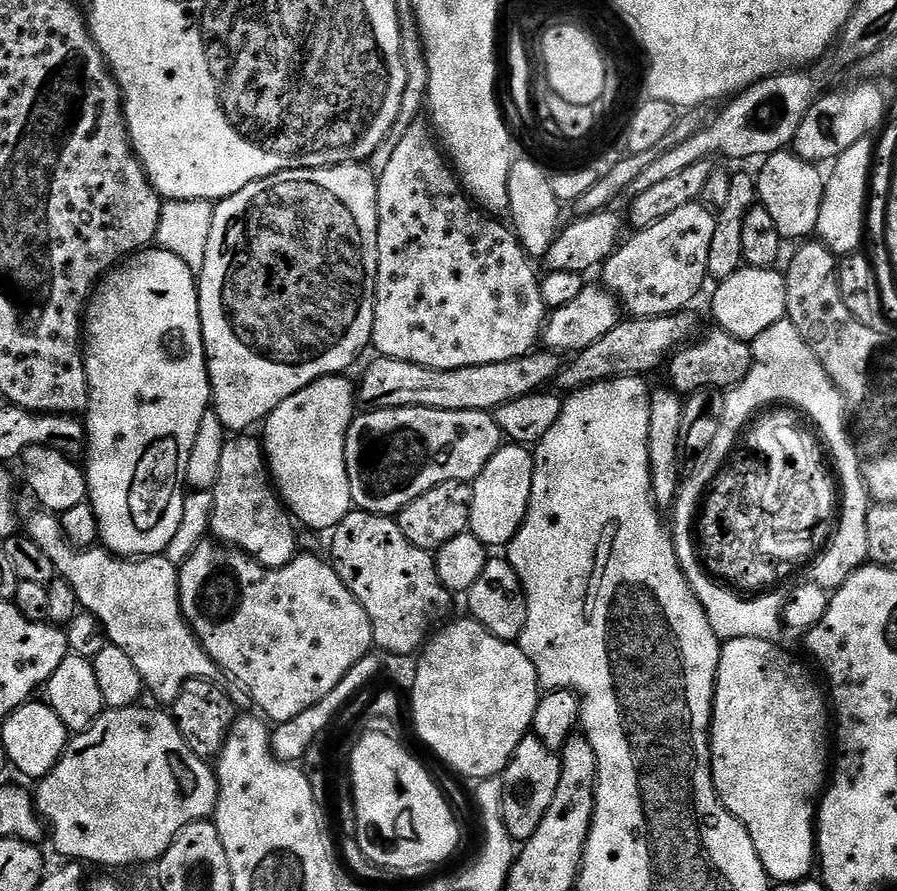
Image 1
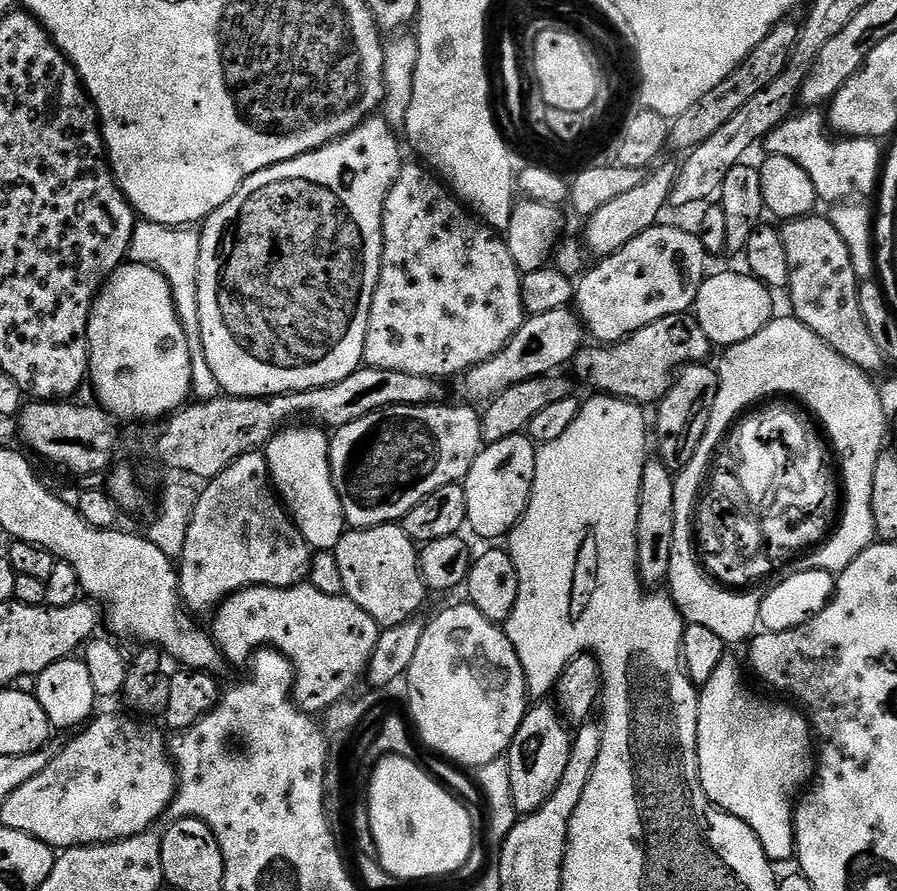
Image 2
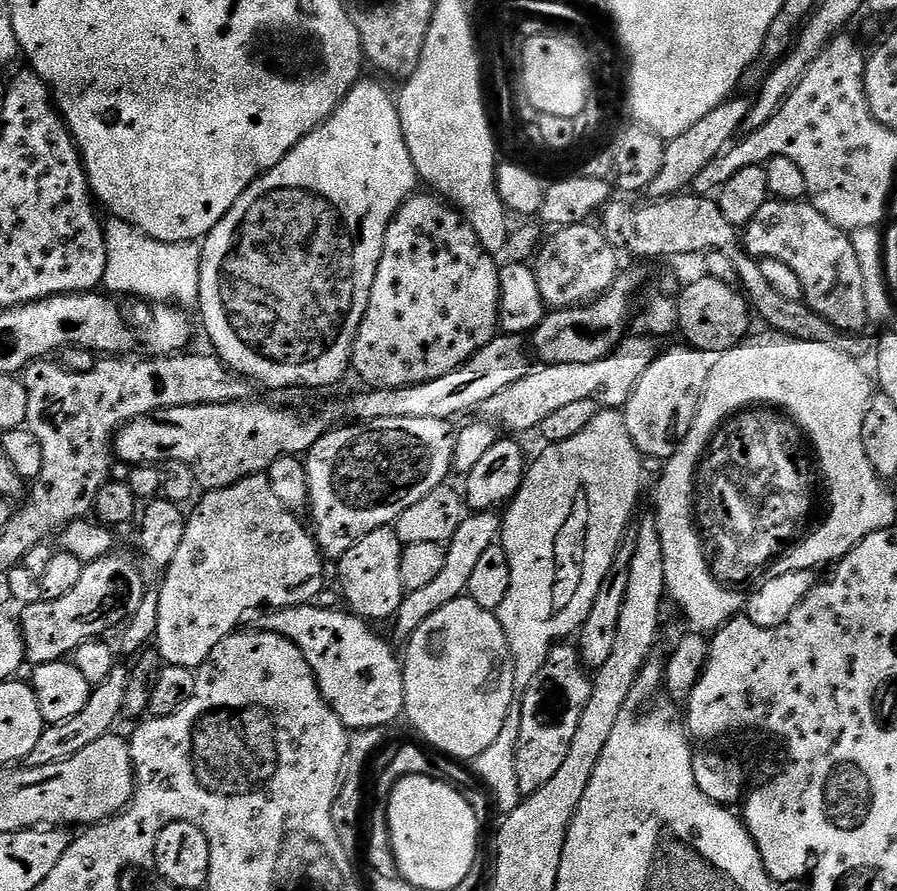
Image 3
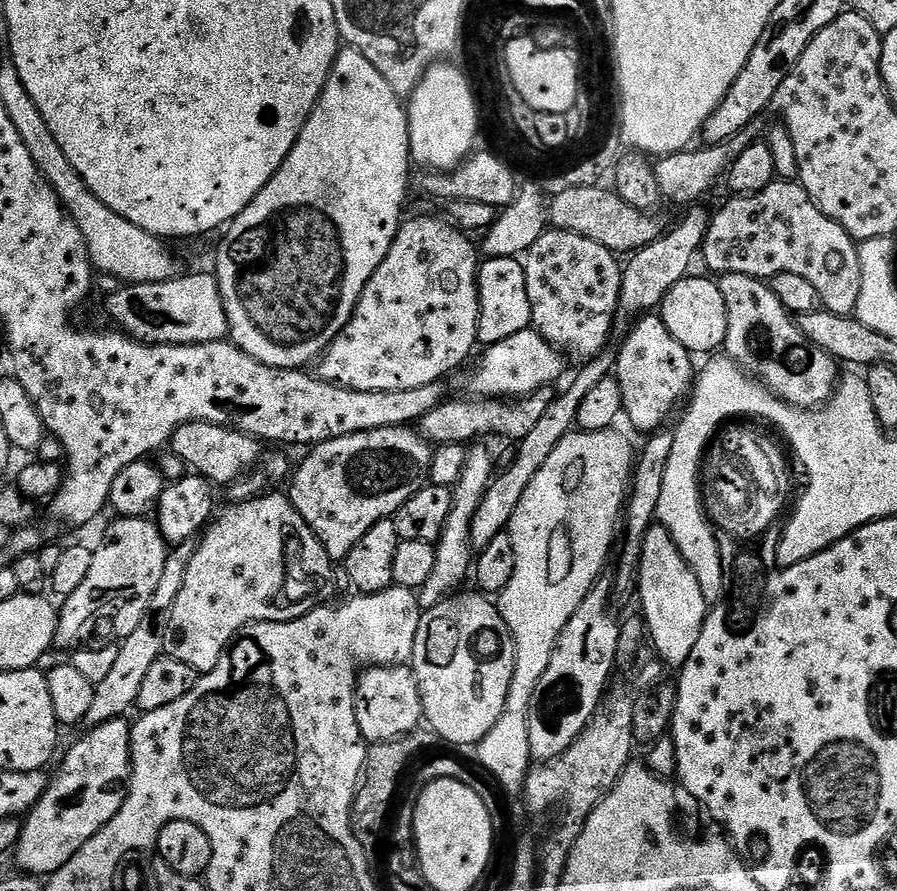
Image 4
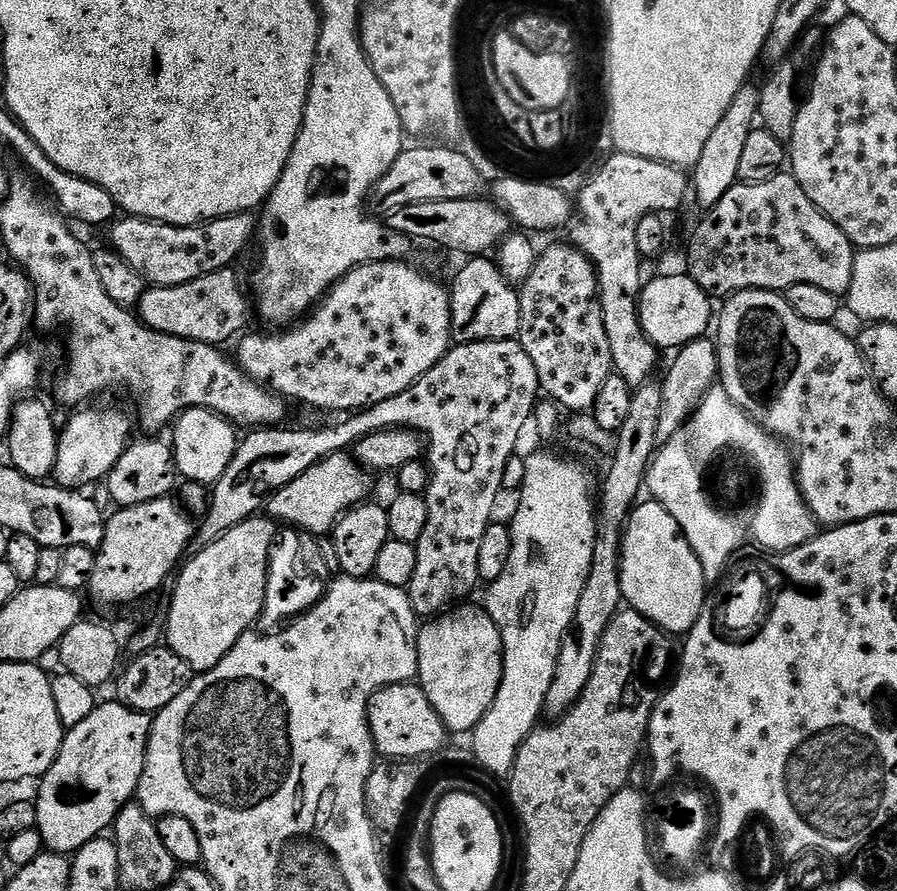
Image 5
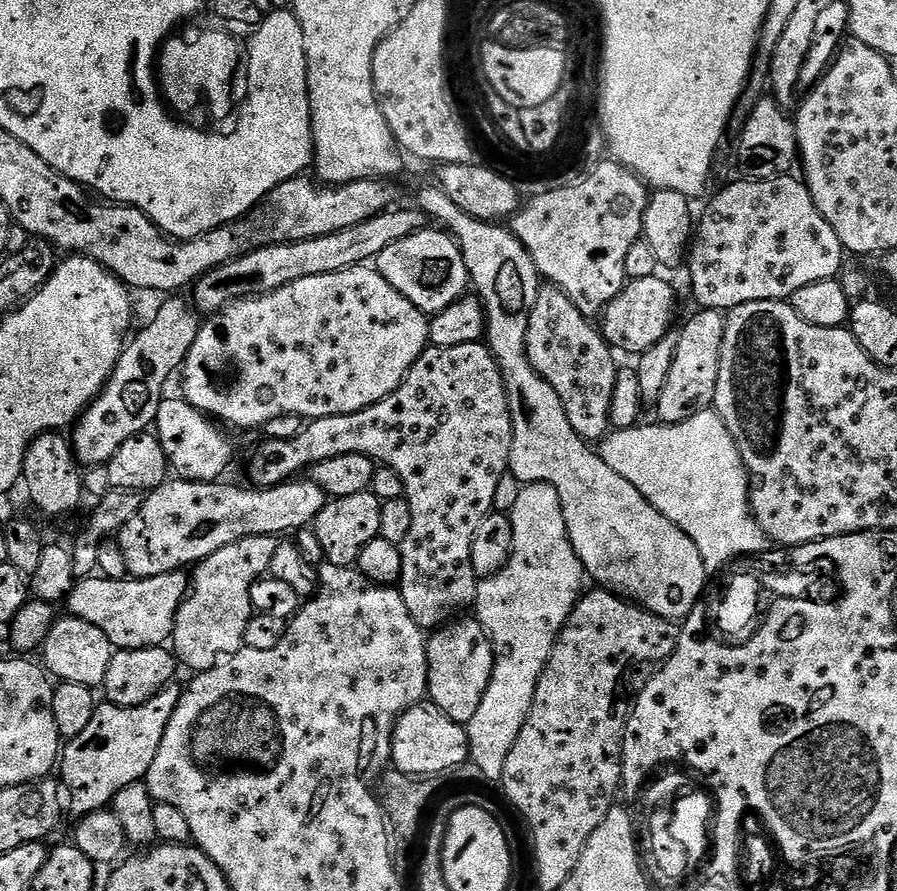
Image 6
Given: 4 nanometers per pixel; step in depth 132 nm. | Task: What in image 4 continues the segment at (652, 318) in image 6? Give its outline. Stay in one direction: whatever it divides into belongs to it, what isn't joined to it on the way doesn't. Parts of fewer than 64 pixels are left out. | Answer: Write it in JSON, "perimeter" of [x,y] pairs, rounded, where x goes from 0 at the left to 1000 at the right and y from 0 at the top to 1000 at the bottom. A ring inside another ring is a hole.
{"perimeter":[[[776,309],[764,310],[760,316],[749,322],[747,330],[742,330],[740,340],[736,342],[734,352],[740,358],[742,370],[747,370],[747,375],[751,375],[751,379],[760,384],[760,388],[765,388],[767,395],[797,396],[806,392],[812,370],[809,334],[805,334],[805,325],[797,313],[784,314]]]}

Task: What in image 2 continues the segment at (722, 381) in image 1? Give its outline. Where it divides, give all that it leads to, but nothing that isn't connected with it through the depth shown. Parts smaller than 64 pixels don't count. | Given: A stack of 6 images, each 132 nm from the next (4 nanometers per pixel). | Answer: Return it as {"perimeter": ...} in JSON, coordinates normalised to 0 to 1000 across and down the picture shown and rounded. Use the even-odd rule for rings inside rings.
{"perimeter":[[[767,350],[734,357],[734,361],[716,366],[716,370],[702,374],[699,382],[690,386],[660,389],[664,391],[652,388],[642,398],[641,425],[652,426],[666,441],[692,444],[715,456],[735,455],[759,413],[788,405],[788,400],[796,395],[792,379],[787,379],[783,366],[778,366],[775,354]]]}

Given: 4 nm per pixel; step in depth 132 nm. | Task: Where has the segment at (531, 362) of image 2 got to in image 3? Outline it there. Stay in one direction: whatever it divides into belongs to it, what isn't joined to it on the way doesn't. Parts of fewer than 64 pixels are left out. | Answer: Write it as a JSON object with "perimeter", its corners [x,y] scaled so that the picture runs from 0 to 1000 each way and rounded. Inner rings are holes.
{"perimeter":[[[554,375],[537,393],[527,397],[521,406],[511,415],[502,415],[502,420],[493,420],[493,424],[484,424],[479,429],[469,431],[454,431],[447,435],[410,435],[401,440],[388,453],[388,462],[394,473],[416,471],[417,469],[493,469],[504,471],[516,462],[526,462],[538,459],[540,452],[551,442],[564,438],[564,433],[573,433],[577,424],[582,424],[591,416],[591,395],[586,389],[584,377],[572,377],[570,375]]]}

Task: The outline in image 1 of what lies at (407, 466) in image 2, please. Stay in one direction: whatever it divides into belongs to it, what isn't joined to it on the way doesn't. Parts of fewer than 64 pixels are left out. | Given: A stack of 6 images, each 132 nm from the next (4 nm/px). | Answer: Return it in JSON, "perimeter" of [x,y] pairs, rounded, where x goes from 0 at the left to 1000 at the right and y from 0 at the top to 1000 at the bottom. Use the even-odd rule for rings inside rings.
{"perimeter":[[[436,458],[398,466],[389,479],[385,498],[392,565],[400,574],[440,580],[462,559],[497,541],[527,541],[560,499],[560,486],[546,462],[484,460],[483,458]]]}

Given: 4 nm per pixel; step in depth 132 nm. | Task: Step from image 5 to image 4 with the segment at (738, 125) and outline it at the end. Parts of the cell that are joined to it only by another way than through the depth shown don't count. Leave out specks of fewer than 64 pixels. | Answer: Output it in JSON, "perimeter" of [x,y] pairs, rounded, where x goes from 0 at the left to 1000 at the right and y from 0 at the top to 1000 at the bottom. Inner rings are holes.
{"perimeter":[[[771,231],[754,253],[746,255],[739,265],[734,266],[725,276],[712,278],[703,284],[701,296],[697,295],[693,301],[693,321],[691,322],[691,343],[685,373],[688,378],[699,377],[702,361],[708,360],[715,352],[726,351],[735,347],[740,340],[742,330],[756,316],[773,304],[771,291],[777,291],[778,284],[785,277],[785,265],[789,262],[792,246],[790,235],[785,231]]]}

